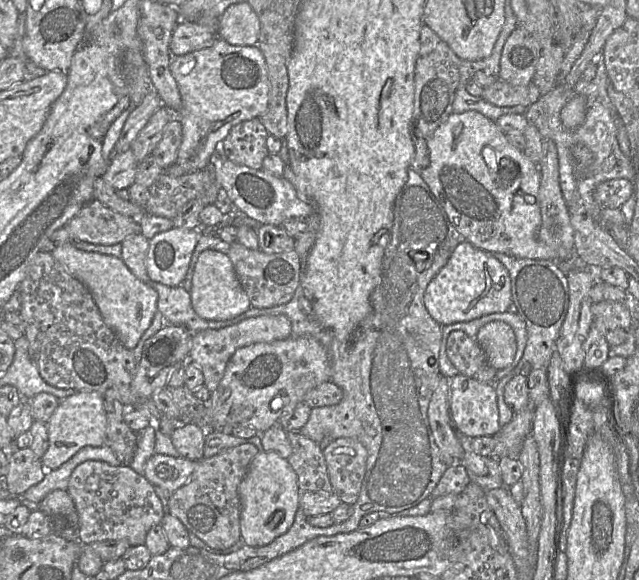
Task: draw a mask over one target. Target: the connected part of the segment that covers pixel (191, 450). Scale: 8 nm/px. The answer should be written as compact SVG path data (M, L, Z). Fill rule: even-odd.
M179 423L170 439L181 457L199 461L204 458L205 431L193 423Z

